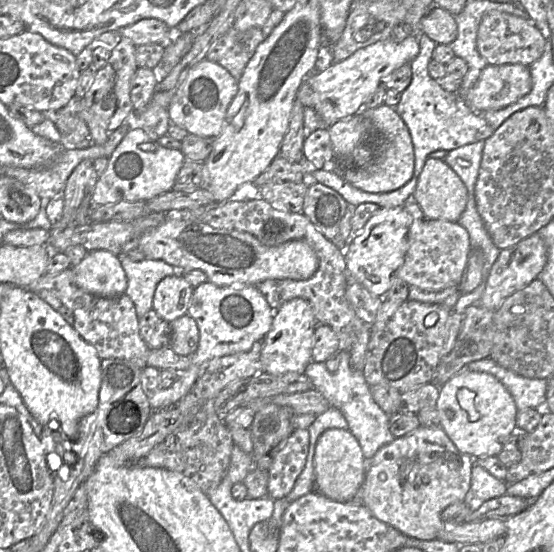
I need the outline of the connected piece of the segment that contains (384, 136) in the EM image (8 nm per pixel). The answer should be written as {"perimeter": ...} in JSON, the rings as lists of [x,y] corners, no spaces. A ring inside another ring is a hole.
{"perimeter":[[[385,104],[372,109],[362,109],[360,112],[370,122],[375,132],[373,151],[376,152],[376,156],[372,162],[362,167],[342,167],[339,161],[336,161],[335,164],[342,169],[340,171],[344,179],[362,191],[369,193],[386,193],[397,190],[412,178],[414,172],[414,150],[408,127],[396,109]]]}

